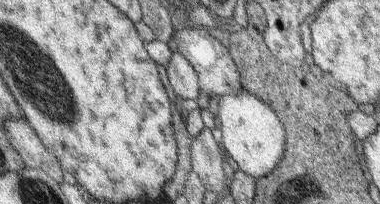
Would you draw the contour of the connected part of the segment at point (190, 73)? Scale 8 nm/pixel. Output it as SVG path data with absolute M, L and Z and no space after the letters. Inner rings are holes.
M178 51L171 54L164 74L166 74L170 88L174 91L175 98L180 98L180 100L196 100L198 98L196 73Z

